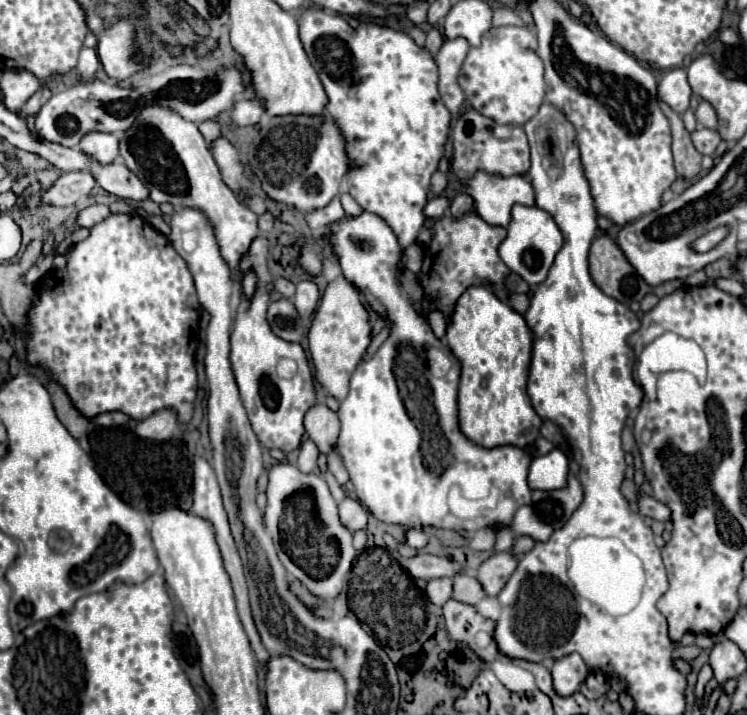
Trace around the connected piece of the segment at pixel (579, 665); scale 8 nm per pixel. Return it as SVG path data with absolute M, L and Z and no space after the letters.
M571 653L571 655L555 661L555 665L551 669L551 675L553 675L555 693L561 695L561 697L569 697L575 691L579 691L581 683L589 675L589 669L587 669L585 661L581 659L581 655Z

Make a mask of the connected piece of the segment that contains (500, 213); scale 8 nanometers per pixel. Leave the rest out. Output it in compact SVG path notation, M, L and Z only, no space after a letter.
M477 171L473 179L465 183L465 193L475 201L475 211L491 225L509 225L509 211L513 205L535 205L535 193L527 177L495 177L485 171Z

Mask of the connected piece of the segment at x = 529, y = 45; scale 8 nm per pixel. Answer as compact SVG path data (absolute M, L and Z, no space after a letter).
M493 27L479 47L471 47L461 67L461 89L475 111L499 125L523 127L543 105L547 83L541 57L537 55L537 35L527 27Z

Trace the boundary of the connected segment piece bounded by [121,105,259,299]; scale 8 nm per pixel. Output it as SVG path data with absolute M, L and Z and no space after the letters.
M159 105L145 107L135 125L121 137L121 155L127 161L127 167L151 191L151 201L167 201L173 207L193 207L207 215L209 225L215 231L221 257L231 269L231 279L241 285L241 293L251 299L257 289L257 275L253 269L241 271L239 263L247 255L253 239L259 235L257 215L225 185L197 125L179 117L171 109Z

